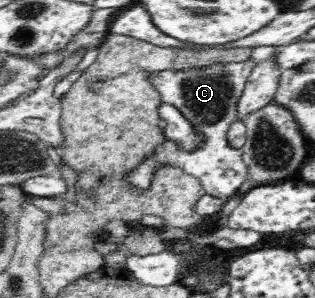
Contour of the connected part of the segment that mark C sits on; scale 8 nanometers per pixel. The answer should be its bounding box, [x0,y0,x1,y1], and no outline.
[125,59,253,203]

